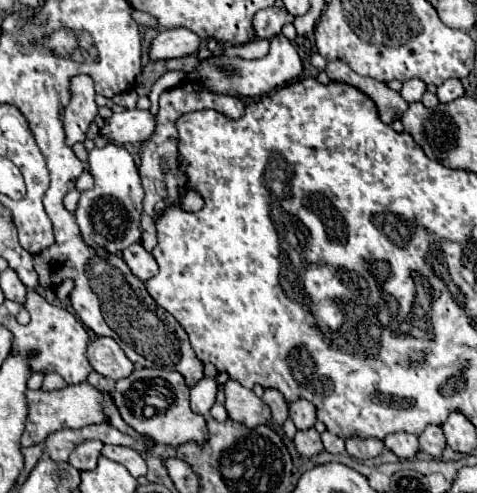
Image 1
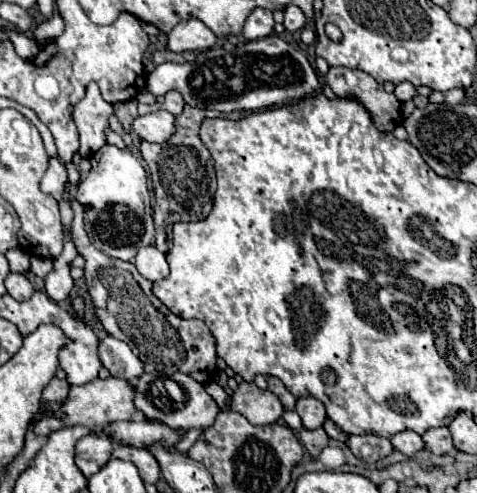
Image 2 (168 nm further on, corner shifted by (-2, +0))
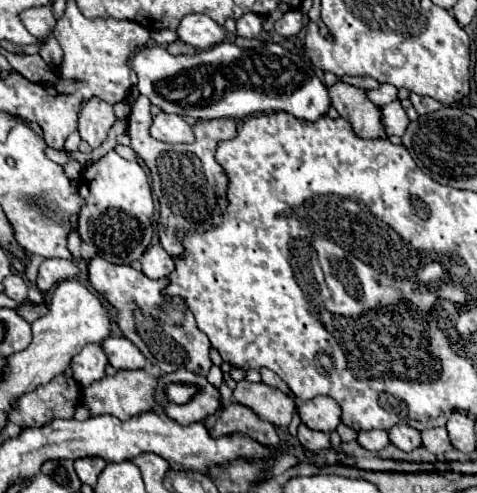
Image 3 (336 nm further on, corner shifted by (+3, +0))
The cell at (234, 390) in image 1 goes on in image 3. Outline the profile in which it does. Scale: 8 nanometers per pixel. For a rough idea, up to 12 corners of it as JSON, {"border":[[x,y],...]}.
{"border":[[238,381],[234,399],[260,419],[288,427],[292,397],[270,385]]}

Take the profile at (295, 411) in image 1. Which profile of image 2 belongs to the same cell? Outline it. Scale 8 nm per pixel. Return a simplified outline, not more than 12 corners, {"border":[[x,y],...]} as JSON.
{"border":[[315,397],[297,399],[305,429],[317,429],[327,419]]}

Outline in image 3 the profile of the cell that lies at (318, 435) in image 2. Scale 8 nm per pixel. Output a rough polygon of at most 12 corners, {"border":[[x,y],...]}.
{"border":[[298,427],[298,441],[312,453],[330,447],[328,433]]}

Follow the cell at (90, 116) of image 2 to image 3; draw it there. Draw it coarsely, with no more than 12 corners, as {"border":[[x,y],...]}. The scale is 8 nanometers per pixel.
{"border":[[94,97],[78,117],[80,137],[100,147],[116,121],[112,105]]}

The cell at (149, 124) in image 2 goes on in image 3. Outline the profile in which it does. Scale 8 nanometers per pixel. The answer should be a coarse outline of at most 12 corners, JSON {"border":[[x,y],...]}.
{"border":[[160,113],[150,127],[164,143],[192,141],[192,127],[180,115]]}

